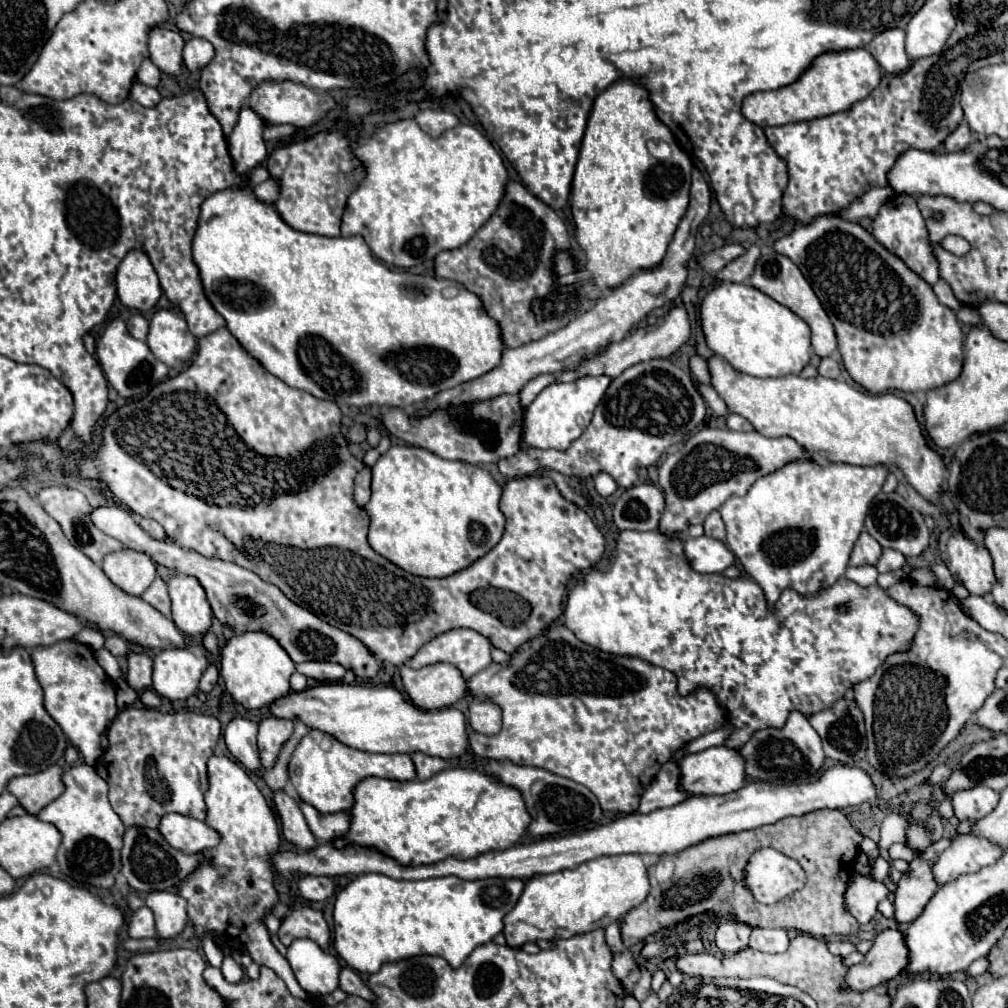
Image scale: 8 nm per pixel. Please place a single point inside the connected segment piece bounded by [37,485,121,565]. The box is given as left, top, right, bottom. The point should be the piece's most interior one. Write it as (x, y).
(68, 507)

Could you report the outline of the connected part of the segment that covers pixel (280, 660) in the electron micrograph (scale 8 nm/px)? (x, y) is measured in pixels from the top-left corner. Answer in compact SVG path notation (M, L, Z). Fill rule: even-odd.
M243 633L233 635L225 649L221 659L221 677L225 681L227 693L235 699L235 703L243 705L245 709L261 709L271 707L277 699L285 697L289 687L289 677L295 673L295 663L291 657L269 637L267 633Z

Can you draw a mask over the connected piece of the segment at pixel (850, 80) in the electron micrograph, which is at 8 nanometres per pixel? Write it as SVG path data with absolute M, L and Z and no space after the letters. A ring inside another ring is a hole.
M851 49L841 53L825 53L813 61L813 67L801 75L799 81L777 89L759 91L743 99L743 115L759 127L775 127L799 121L827 117L847 111L857 101L865 99L881 81L881 67L867 49Z

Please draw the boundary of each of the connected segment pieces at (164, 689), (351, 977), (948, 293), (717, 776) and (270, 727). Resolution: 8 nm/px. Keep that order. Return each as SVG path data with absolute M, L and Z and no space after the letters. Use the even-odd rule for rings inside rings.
M179 647L179 649L163 649L155 655L153 665L153 687L165 699L187 699L199 687L199 679L205 669L211 665L203 651L195 651L193 647Z
M343 967L339 989L343 989L343 991L345 991L345 993L349 993L349 995L363 997L363 999L365 999L365 1001L369 1001L369 1003L373 1003L373 1001L375 1001L373 991L363 983L363 979L359 977L359 973L357 973L357 971L353 971L351 967Z
M939 279L937 281L937 285L933 287L933 291L935 291L935 295L937 295L937 299L943 303L943 305L947 305L947 307L951 307L953 311L959 311L961 309L961 303L957 301L957 297L953 295L953 291L951 291L951 287L947 285L947 281L943 281L943 279Z
M727 745L685 755L679 765L685 773L685 789L693 789L693 795L731 793L747 783L745 757Z
M267 717L259 723L257 745L259 745L261 761L267 769L275 765L275 761L281 753L281 747L289 741L291 735L293 735L293 721L291 719Z

